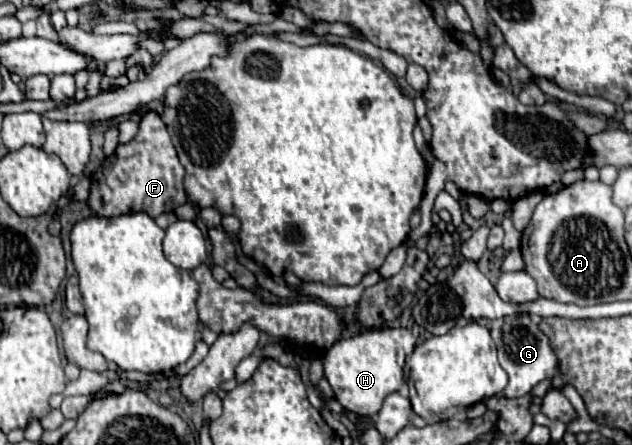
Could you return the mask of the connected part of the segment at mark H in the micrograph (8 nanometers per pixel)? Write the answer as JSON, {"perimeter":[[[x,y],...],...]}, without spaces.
{"perimeter":[[[382,327],[378,331],[366,331],[348,339],[340,339],[336,341],[322,358],[324,363],[324,377],[328,379],[328,383],[332,385],[332,391],[338,399],[338,403],[346,409],[352,411],[356,415],[376,415],[382,407],[382,401],[388,393],[398,391],[400,385],[404,382],[403,367],[408,355],[413,353],[417,343],[417,337],[414,336],[411,330],[407,328]]]}

